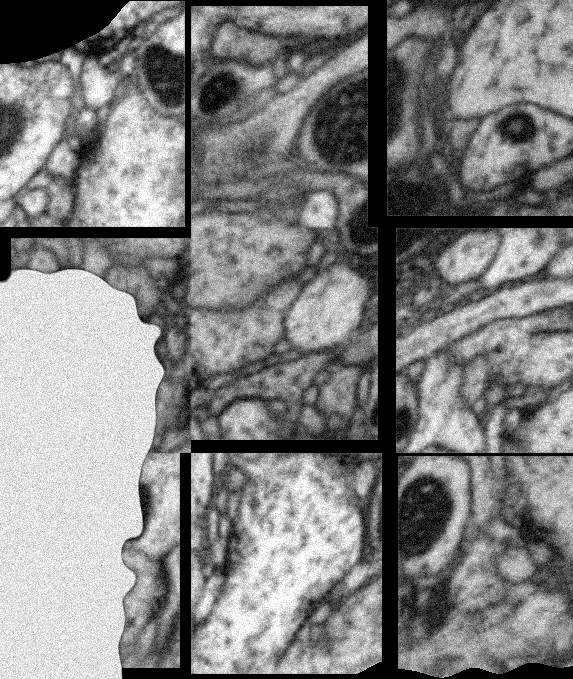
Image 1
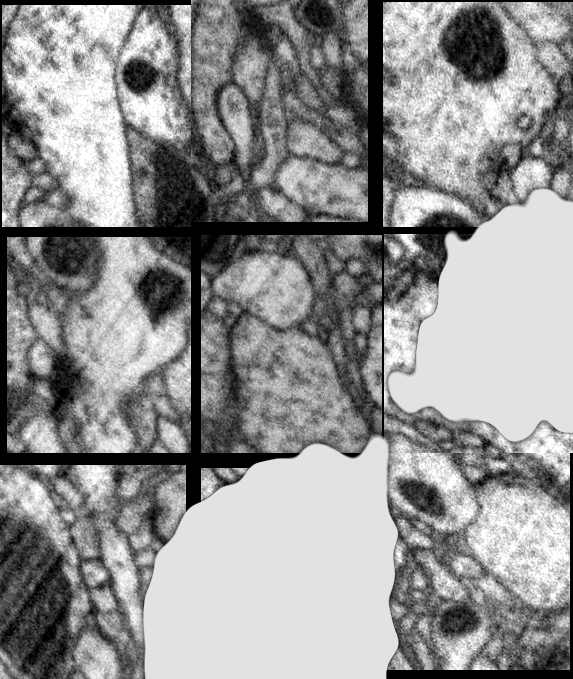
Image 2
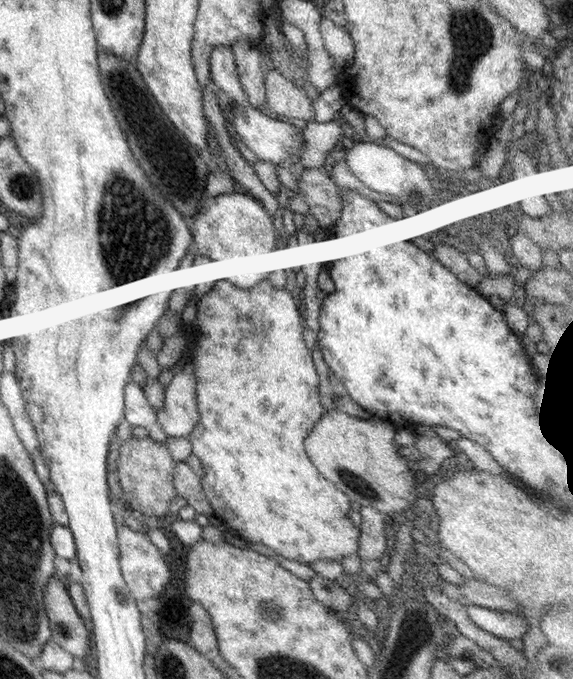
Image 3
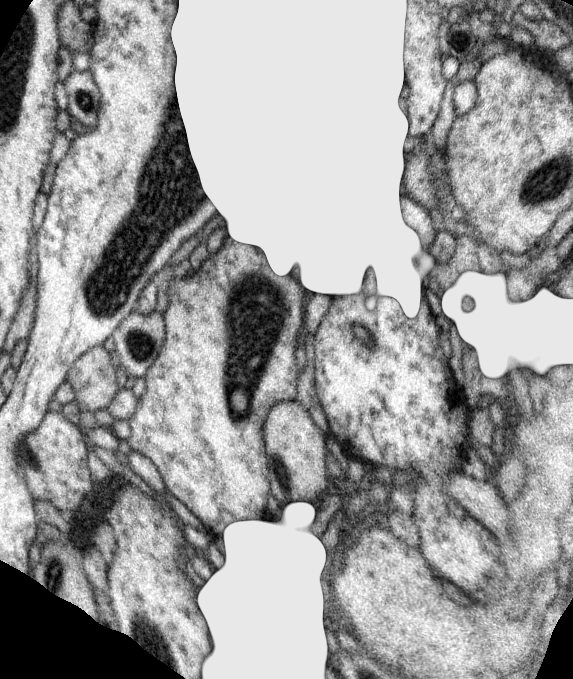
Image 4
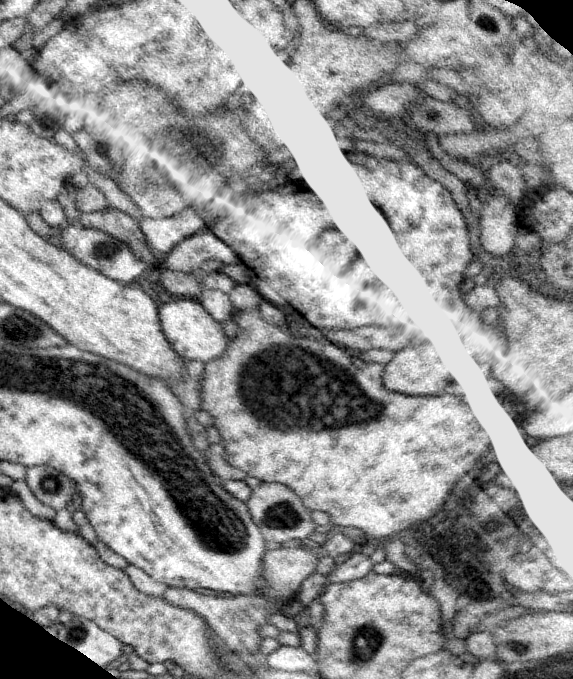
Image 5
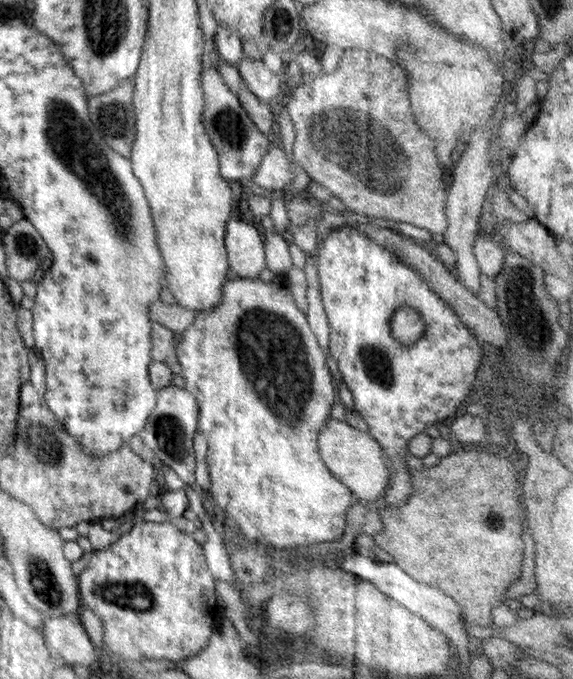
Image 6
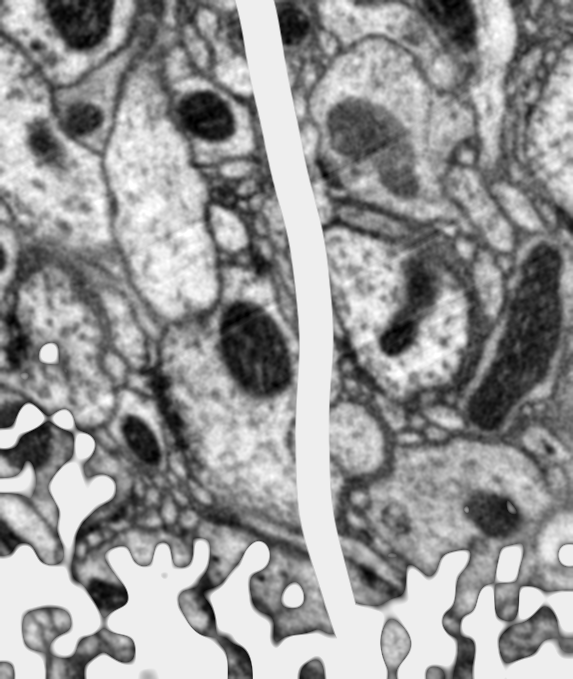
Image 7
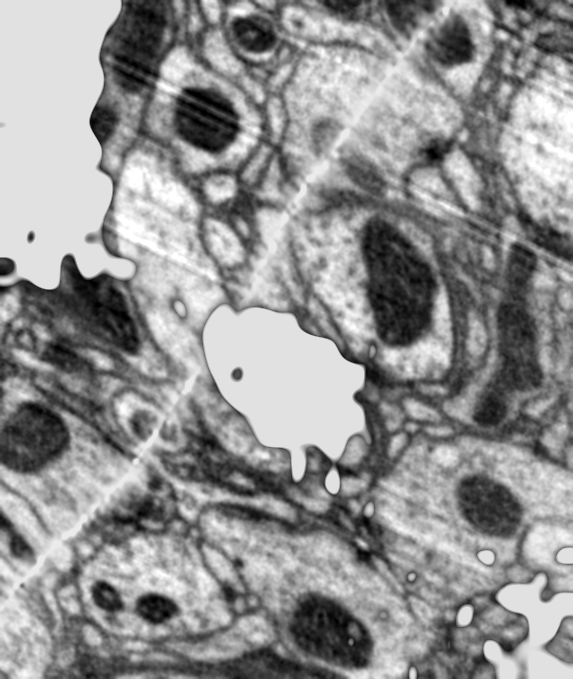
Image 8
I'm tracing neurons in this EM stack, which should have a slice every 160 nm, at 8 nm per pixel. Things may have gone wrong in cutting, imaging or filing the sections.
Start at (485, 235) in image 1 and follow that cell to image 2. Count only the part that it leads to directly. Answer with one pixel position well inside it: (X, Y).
(216, 29)

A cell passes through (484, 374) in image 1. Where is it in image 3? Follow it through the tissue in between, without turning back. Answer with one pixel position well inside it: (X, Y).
(286, 99)

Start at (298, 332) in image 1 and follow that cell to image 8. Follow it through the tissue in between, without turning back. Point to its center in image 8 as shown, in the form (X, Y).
(225, 247)

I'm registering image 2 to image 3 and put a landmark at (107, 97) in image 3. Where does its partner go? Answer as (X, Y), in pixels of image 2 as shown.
(131, 163)

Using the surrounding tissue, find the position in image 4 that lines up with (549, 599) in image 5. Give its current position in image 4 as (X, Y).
(109, 617)

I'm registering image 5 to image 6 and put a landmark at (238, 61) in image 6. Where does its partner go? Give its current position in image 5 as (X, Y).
(46, 204)

